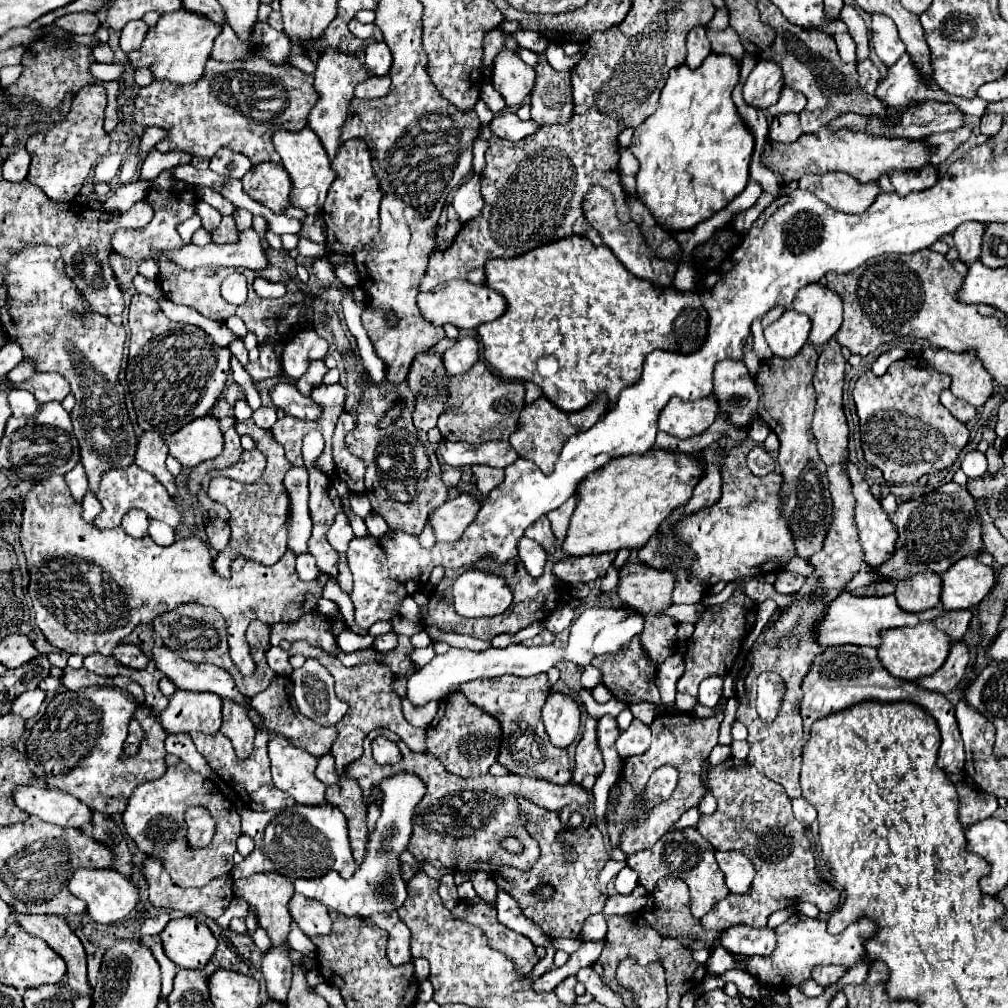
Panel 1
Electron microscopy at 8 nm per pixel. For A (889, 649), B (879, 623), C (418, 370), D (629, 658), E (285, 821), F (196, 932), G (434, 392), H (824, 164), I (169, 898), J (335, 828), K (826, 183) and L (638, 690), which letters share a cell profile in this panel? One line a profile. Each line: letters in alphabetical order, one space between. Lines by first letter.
A
B
C G
D L
E J
F
H
I
K

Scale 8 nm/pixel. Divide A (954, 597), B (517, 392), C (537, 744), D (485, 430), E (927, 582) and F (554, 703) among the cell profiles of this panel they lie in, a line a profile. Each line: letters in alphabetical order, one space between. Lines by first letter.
A
B D
C
E
F

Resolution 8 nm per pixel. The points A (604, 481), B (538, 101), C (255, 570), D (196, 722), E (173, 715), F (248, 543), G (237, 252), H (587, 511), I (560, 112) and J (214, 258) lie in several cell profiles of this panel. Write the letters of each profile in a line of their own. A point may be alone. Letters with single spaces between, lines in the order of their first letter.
A H
B I
C
D E
F
G J

